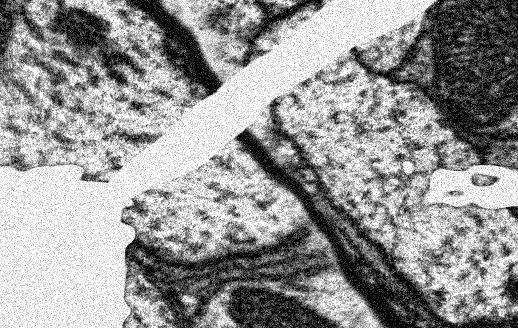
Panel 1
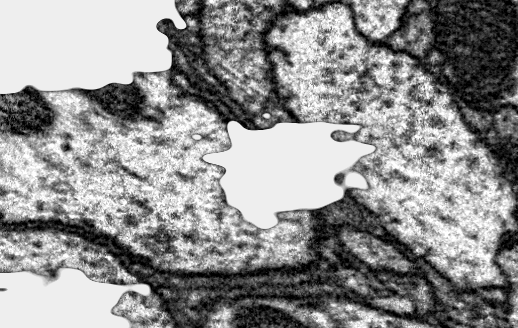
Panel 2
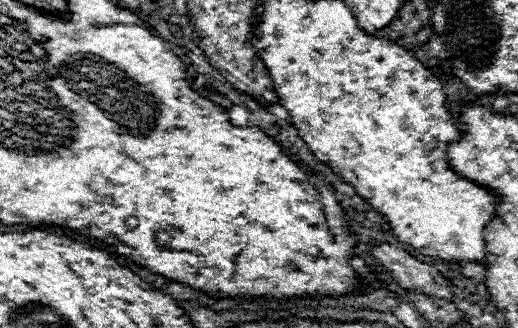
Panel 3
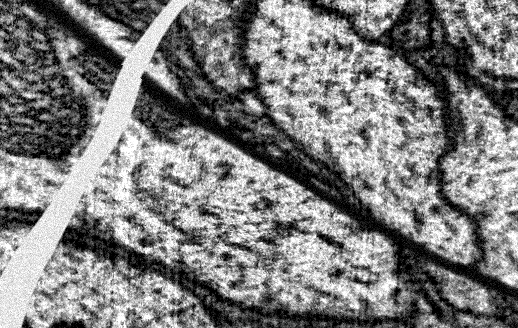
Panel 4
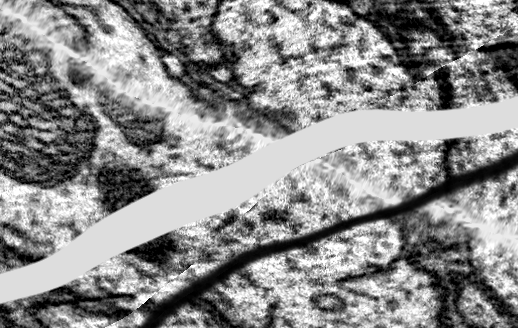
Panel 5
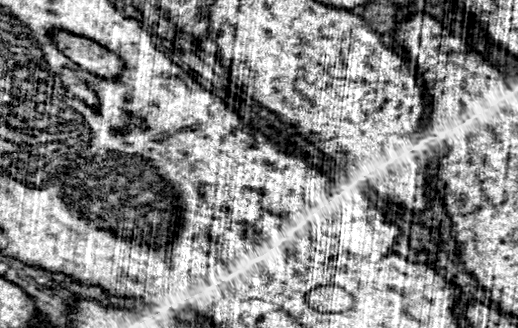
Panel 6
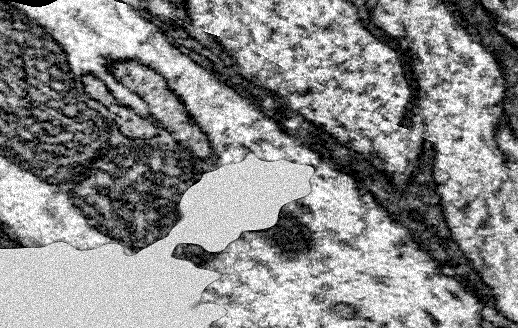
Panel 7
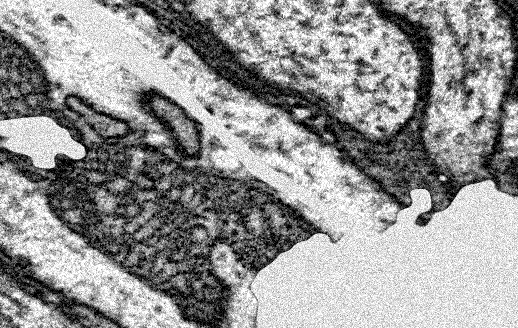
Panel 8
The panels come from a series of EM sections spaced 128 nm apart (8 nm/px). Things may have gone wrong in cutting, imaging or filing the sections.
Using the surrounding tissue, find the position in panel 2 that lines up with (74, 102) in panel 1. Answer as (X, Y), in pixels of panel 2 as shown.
(70, 113)

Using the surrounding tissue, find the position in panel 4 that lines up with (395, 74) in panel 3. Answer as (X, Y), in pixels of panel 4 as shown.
(396, 88)

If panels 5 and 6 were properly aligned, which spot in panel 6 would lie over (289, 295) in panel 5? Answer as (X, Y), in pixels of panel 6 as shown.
(281, 290)

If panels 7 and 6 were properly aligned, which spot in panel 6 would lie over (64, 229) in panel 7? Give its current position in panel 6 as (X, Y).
(44, 228)

